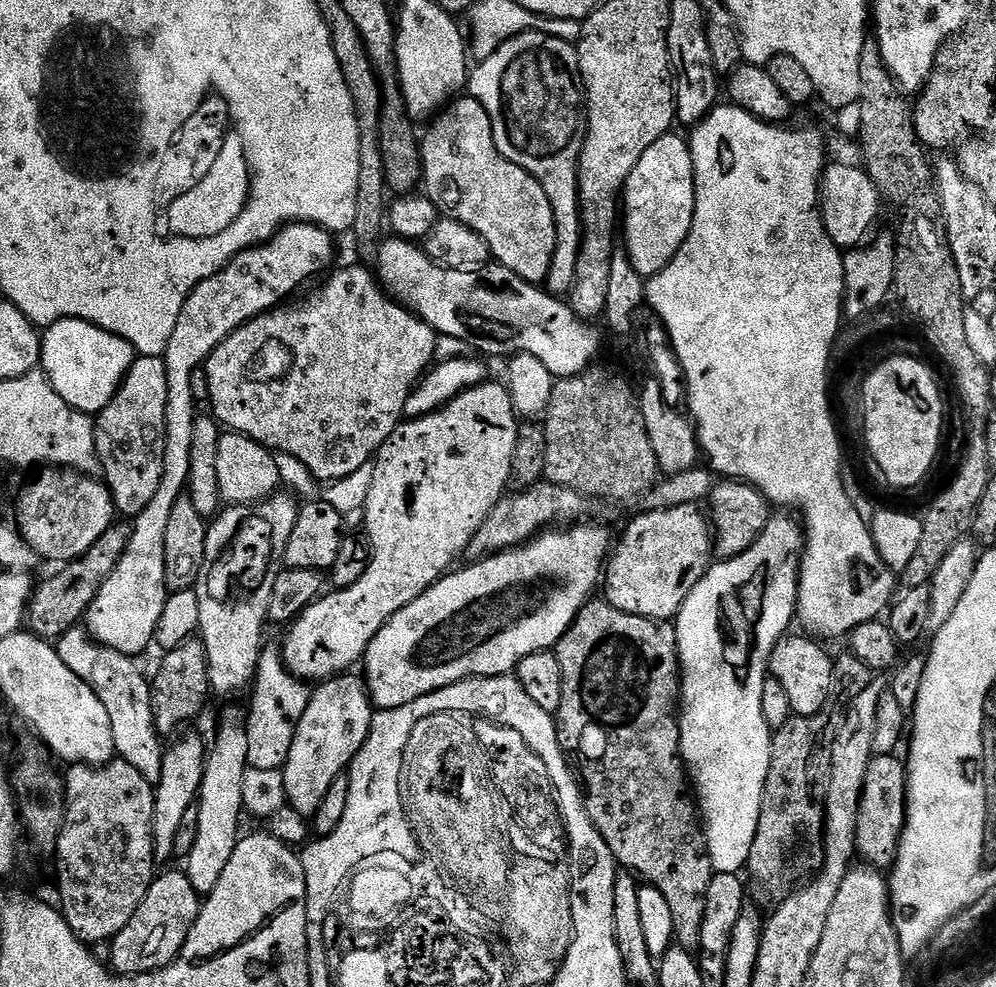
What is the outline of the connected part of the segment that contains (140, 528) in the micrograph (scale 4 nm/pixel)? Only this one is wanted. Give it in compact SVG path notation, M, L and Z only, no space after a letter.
M286 224L266 243L239 252L225 268L194 286L186 298L182 314L178 314L178 326L174 326L174 334L170 334L170 342L162 357L166 366L166 438L162 482L150 506L135 516L130 542L118 566L114 566L114 574L106 578L102 590L98 590L86 613L86 631L102 647L136 658L139 652L147 650L148 644L150 648L156 639L158 618L162 618L162 606L166 606L170 595L166 586L166 525L174 510L174 502L185 495L190 474L190 445L198 415L192 379L196 372L198 376L198 369L208 363L208 355L226 338L230 338L230 334L255 316L263 316L287 301L287 296L295 288L302 287L311 276L324 271L327 273L333 267L332 259L336 256L336 244L332 240L335 240L333 233L318 224Z

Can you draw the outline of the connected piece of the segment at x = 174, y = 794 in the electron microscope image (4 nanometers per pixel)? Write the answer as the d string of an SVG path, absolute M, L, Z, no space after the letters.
M181 735L176 745L163 753L161 778L155 785L156 801L154 802L154 822L152 823L152 837L154 838L154 854L157 861L171 861L173 859L174 837L178 834L178 826L182 826L182 817L186 810L195 804L202 786L204 761L206 759L206 740L200 736Z

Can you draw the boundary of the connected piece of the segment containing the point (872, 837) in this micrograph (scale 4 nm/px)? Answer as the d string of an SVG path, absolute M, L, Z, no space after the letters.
M873 755L866 770L866 782L860 799L858 822L856 823L856 849L865 865L877 870L891 869L896 851L900 845L900 835L904 833L904 817L908 806L908 770L899 755Z

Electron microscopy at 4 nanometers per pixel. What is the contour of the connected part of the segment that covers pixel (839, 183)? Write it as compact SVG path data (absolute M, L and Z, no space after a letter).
M829 163L821 176L820 217L824 220L826 234L841 250L859 248L869 239L872 227L880 216L882 198L873 180L863 167Z

